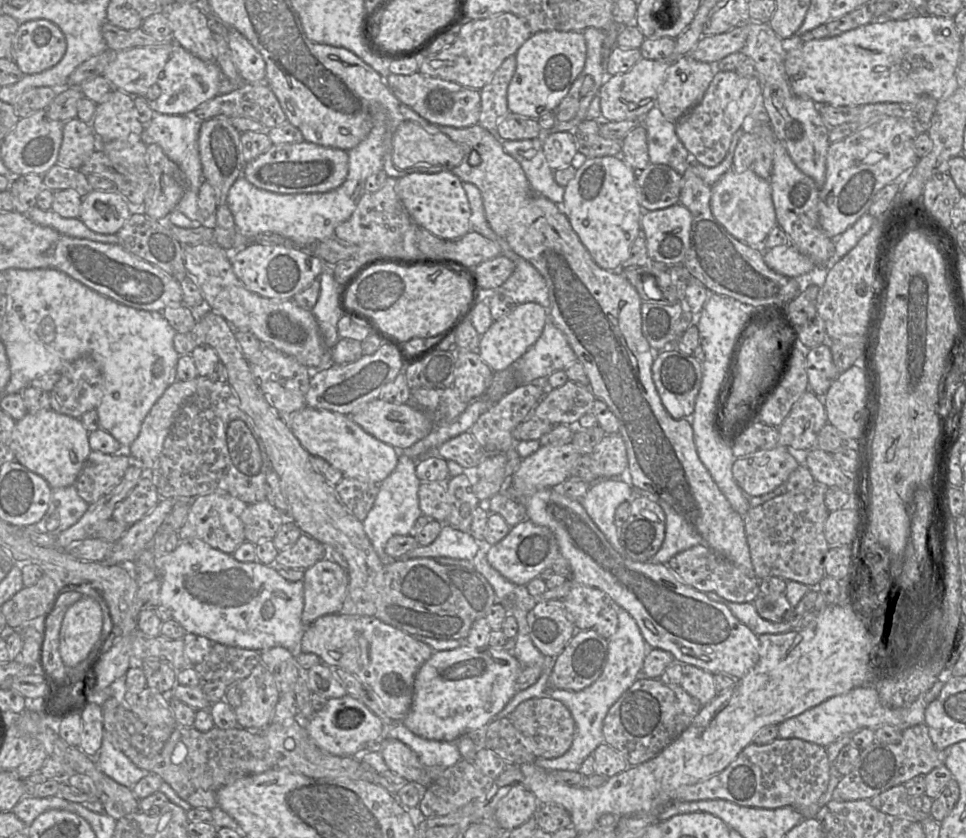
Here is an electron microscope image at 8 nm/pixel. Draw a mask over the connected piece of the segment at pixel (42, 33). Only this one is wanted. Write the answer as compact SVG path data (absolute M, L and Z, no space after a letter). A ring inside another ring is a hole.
M45 19L20 24L12 42L13 59L25 75L41 73L57 65L66 52L60 28Z

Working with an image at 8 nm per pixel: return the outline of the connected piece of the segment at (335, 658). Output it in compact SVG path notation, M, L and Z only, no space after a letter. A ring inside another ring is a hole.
M328 614L317 618L304 631L300 652L314 653L326 666L338 666L367 684L395 720L404 720L414 694L417 672L434 650L373 616Z

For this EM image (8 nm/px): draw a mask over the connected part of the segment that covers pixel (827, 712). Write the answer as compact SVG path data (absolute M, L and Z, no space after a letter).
M945 678L936 683L907 707L892 708L883 705L874 685L856 687L844 694L828 698L822 703L807 709L801 714L778 724L778 738L798 738L826 747L843 736L851 736L863 728L877 729L891 725L905 730L925 723L925 710L935 700L945 683Z

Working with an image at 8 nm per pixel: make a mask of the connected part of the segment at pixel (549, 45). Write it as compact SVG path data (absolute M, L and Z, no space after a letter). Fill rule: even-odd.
M581 31L537 32L522 44L515 56L516 69L507 90L508 109L511 113L537 120L556 109L568 94L584 68L586 43Z

